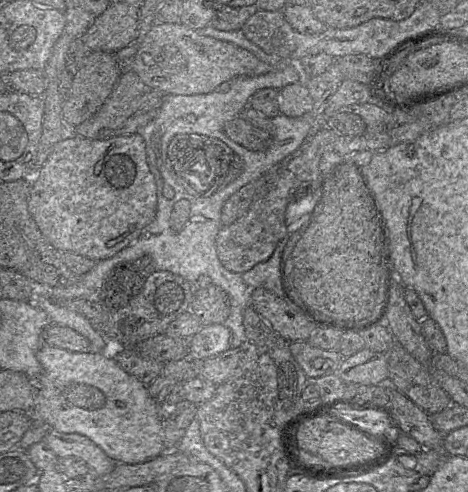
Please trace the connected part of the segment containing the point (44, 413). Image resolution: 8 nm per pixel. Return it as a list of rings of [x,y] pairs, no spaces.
[[[42,344],[36,353],[42,371],[36,380],[36,397],[31,418],[44,421],[50,430],[80,434],[97,445],[116,463],[138,464],[165,451],[160,406],[148,394],[146,386],[125,372],[109,355],[99,352],[71,352]]]

